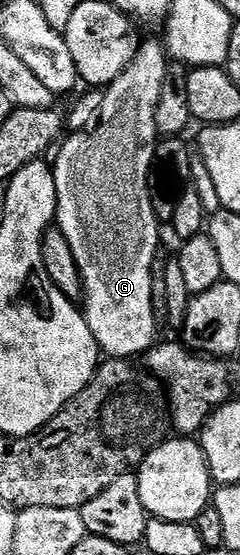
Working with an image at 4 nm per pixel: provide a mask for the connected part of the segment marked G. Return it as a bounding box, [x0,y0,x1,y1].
[51,40,167,359]

